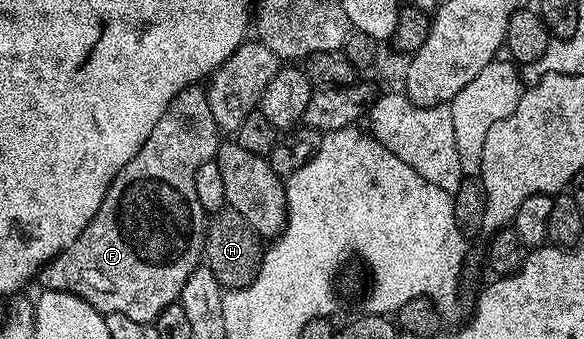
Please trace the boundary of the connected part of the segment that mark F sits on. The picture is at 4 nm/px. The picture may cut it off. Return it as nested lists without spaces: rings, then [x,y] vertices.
[[[202,84],[185,87],[171,100],[165,115],[161,115],[161,119],[157,119],[157,127],[153,127],[153,131],[149,134],[149,139],[145,139],[141,151],[137,151],[137,155],[133,155],[133,159],[129,159],[129,163],[125,163],[125,167],[121,167],[121,171],[113,179],[113,183],[101,203],[101,207],[97,207],[97,215],[93,215],[89,227],[85,227],[85,231],[81,231],[81,235],[77,235],[77,239],[68,249],[58,253],[52,261],[48,261],[39,270],[37,274],[38,284],[41,283],[40,286],[43,289],[67,291],[77,295],[101,314],[116,313],[117,315],[129,315],[129,319],[134,321],[154,323],[170,304],[178,302],[181,291],[185,287],[191,273],[195,269],[200,268],[201,258],[203,257],[203,238],[207,236],[209,217],[208,214],[204,213],[200,201],[197,200],[197,190],[193,188],[195,169],[201,167],[201,163],[214,161],[215,152],[219,150],[220,144],[221,130],[219,130],[217,123],[213,119],[213,111],[209,111],[209,99],[207,98],[206,88]]]

